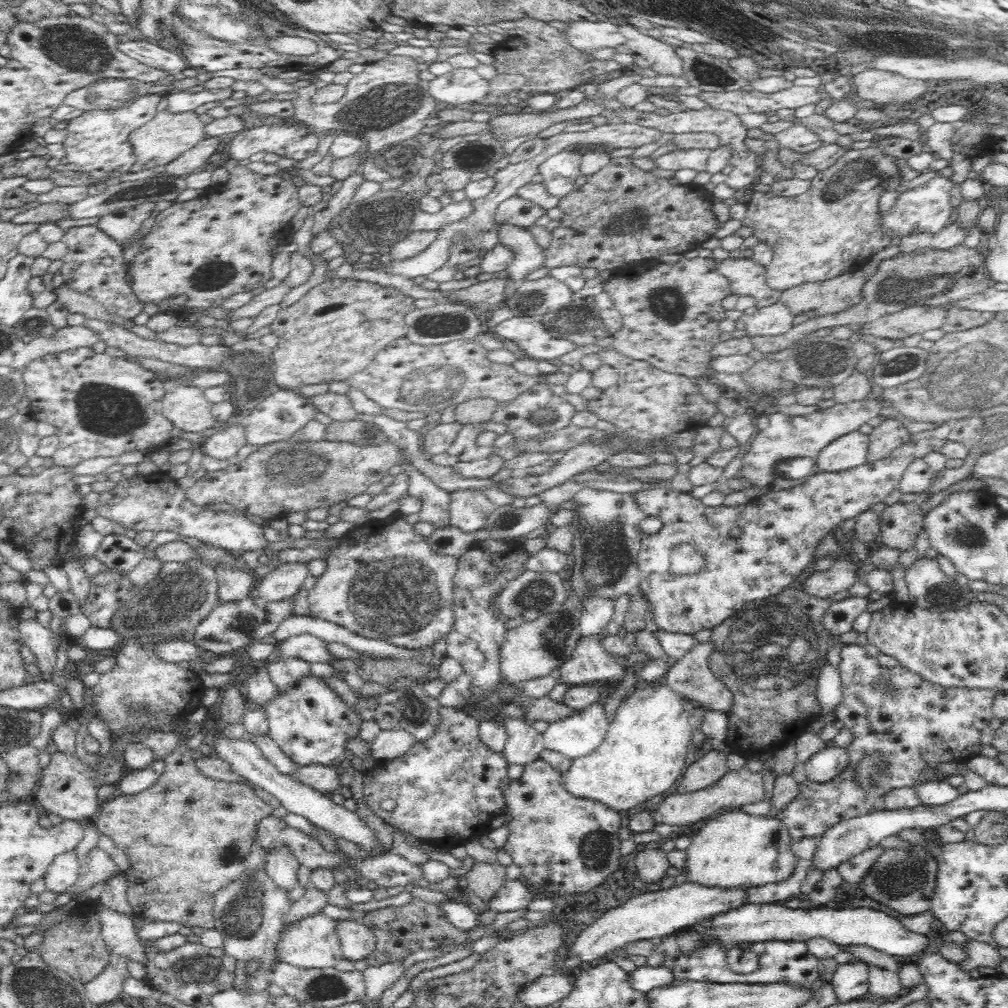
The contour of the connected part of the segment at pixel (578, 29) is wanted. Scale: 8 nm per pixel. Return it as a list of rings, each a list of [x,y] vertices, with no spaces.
[[[596,21],[568,22],[564,39],[569,46],[590,53],[599,48],[615,48],[625,41],[619,27],[613,23]]]

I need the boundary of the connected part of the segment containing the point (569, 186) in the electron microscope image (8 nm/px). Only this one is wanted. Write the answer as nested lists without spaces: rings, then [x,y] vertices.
[[[560,151],[540,163],[539,173],[543,185],[553,198],[564,198],[576,186],[580,176],[581,153],[578,151]]]

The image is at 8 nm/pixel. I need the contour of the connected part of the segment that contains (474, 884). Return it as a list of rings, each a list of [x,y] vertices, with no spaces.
[[[475,863],[463,877],[463,883],[466,888],[475,892],[487,904],[488,900],[492,898],[496,891],[499,891],[499,888],[503,887],[506,881],[505,867],[499,863]]]

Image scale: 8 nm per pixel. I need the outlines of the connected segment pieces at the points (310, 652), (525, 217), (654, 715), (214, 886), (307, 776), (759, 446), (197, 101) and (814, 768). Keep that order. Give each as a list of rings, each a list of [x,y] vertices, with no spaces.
[[[304,633],[291,636],[276,643],[276,645],[276,652],[271,659],[293,656],[293,658],[300,658],[306,662],[331,664],[332,654],[326,649],[326,642],[311,634]]]
[[[517,194],[501,202],[494,213],[496,223],[510,224],[524,229],[546,214],[546,209],[534,201],[520,198]]]
[[[664,678],[636,688],[616,710],[616,717],[609,724],[607,736],[600,747],[583,758],[575,759],[570,768],[562,773],[560,785],[578,799],[594,800],[616,812],[630,812],[636,806],[643,806],[652,796],[667,792],[682,778],[689,741],[692,740],[693,731],[700,730],[702,718],[708,709],[674,692]]]
[[[189,741],[182,743],[163,759],[166,767],[156,784],[137,794],[102,800],[90,822],[123,850],[130,861],[130,870],[125,872],[125,894],[133,912],[155,922],[168,921],[189,928],[201,926],[211,929],[215,926],[215,893],[242,876],[254,876],[266,868],[267,852],[252,836],[255,836],[255,824],[270,816],[273,808],[257,798],[245,784],[215,780],[198,773],[193,751],[194,747]]]
[[[312,764],[296,769],[296,772],[291,776],[322,794],[331,795],[334,792],[339,792],[341,789],[340,776],[336,772],[336,765]]]
[[[864,398],[860,401],[848,401],[844,404],[836,403],[832,407],[818,409],[803,416],[789,416],[777,410],[768,410],[769,425],[756,434],[752,444],[748,446],[749,449],[745,451],[739,476],[745,483],[756,485],[761,489],[776,491],[782,489],[784,484],[770,482],[770,470],[780,460],[788,460],[794,456],[817,460],[822,448],[826,448],[830,442],[848,434],[848,432],[857,431],[862,424],[866,424],[870,419],[880,416],[881,408],[877,400]]]
[[[230,86],[224,89],[214,89],[213,91],[204,89],[196,93],[187,91],[172,91],[172,94],[166,94],[168,105],[167,109],[172,114],[180,114],[183,112],[193,111],[198,106],[202,106],[207,102],[225,103],[235,91]]]
[[[825,747],[805,763],[808,781],[820,784],[830,782],[837,778],[848,764],[849,757],[845,749]]]

